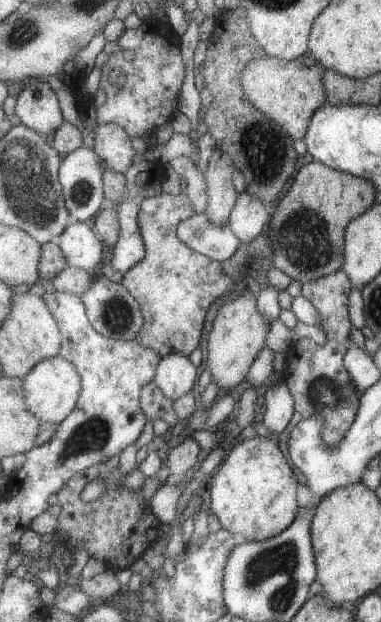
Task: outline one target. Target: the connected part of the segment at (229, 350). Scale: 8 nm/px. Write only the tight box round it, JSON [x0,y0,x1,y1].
[206,287,268,394]

